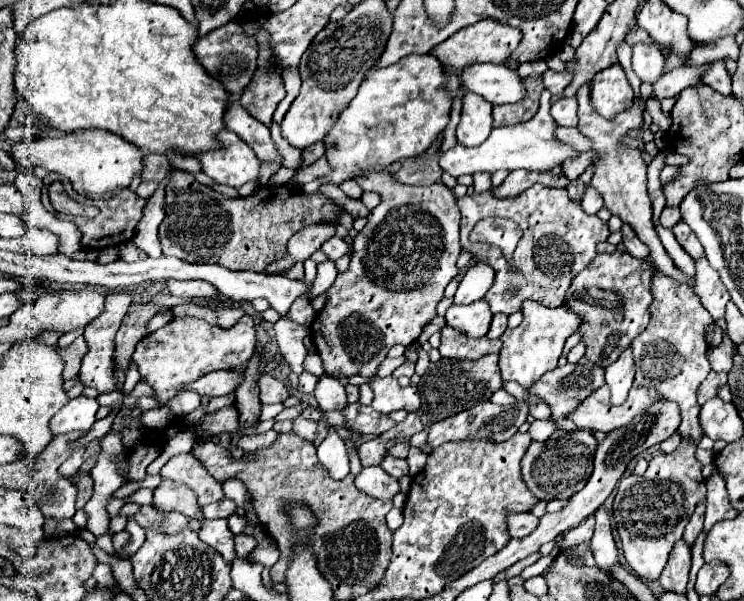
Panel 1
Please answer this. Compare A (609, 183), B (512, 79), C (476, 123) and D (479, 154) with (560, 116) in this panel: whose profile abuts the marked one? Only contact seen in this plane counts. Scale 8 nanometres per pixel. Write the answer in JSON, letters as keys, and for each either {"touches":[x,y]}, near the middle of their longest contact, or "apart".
{"A":{"touches":[576,110]},"B":"apart","C":"apart","D":{"touches":[551,115]}}

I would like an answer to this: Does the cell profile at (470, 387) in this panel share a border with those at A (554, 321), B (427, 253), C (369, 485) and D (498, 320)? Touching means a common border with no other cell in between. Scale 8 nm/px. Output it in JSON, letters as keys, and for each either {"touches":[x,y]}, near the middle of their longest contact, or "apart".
{"A":{"touches":[498,368]},"B":{"touches":[420,396]},"C":"apart","D":"apart"}

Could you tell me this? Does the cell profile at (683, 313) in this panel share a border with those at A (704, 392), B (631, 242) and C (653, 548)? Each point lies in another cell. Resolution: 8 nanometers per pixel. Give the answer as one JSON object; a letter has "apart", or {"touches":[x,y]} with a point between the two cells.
{"A":{"touches":[699,387]},"B":"apart","C":{"touches":[692,439]}}

